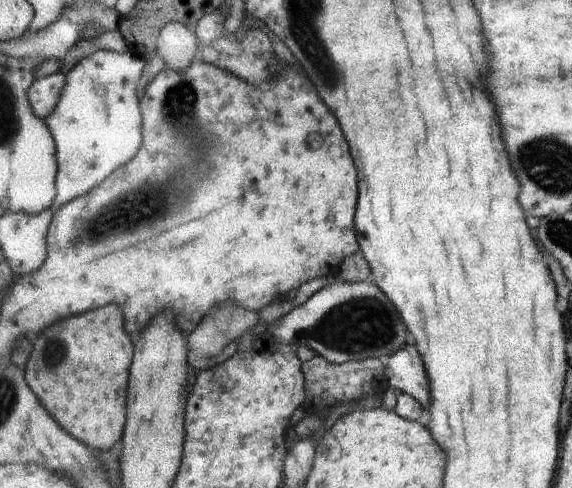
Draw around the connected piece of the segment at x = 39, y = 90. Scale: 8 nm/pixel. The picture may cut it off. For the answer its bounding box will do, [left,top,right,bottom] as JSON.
[29,73,67,119]

